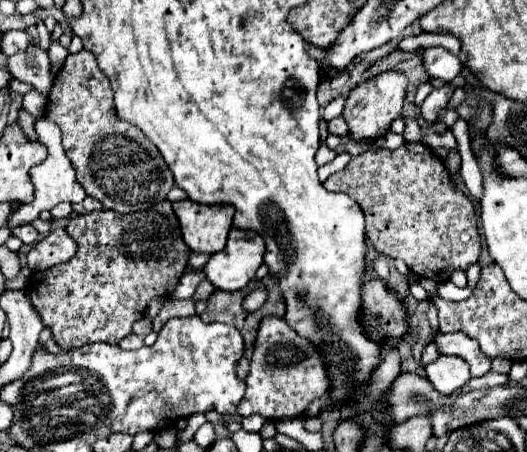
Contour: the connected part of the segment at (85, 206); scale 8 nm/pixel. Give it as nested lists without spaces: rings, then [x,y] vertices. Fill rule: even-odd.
[[[85,197],[81,203],[75,203],[73,205],[73,211],[79,213],[79,215],[91,213],[91,211],[101,211],[101,209],[103,209],[101,203],[97,203],[97,199],[93,199],[93,197]]]

